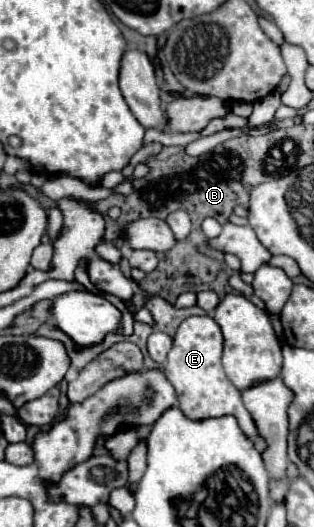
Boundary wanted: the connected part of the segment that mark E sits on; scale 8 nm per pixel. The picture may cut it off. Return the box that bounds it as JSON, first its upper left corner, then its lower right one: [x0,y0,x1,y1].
[163,315,265,451]

